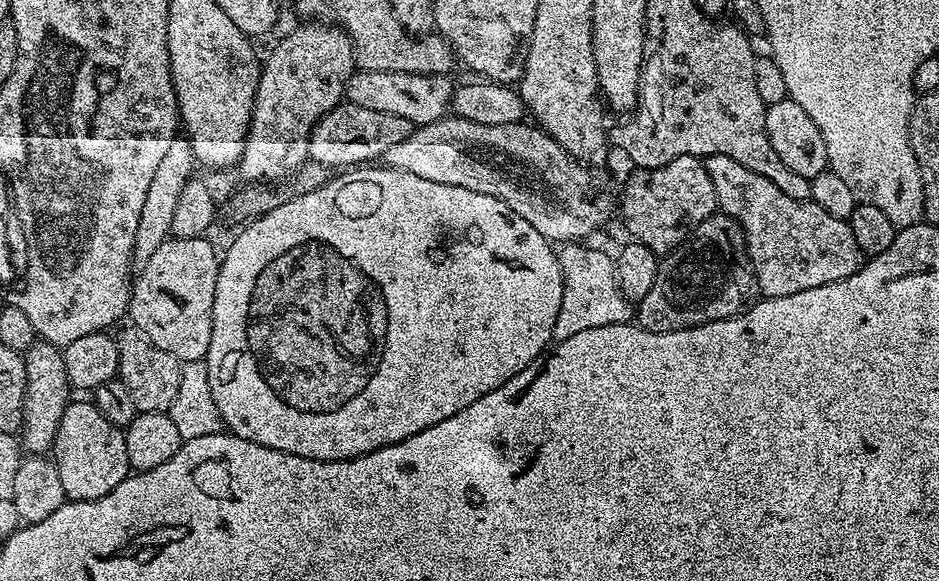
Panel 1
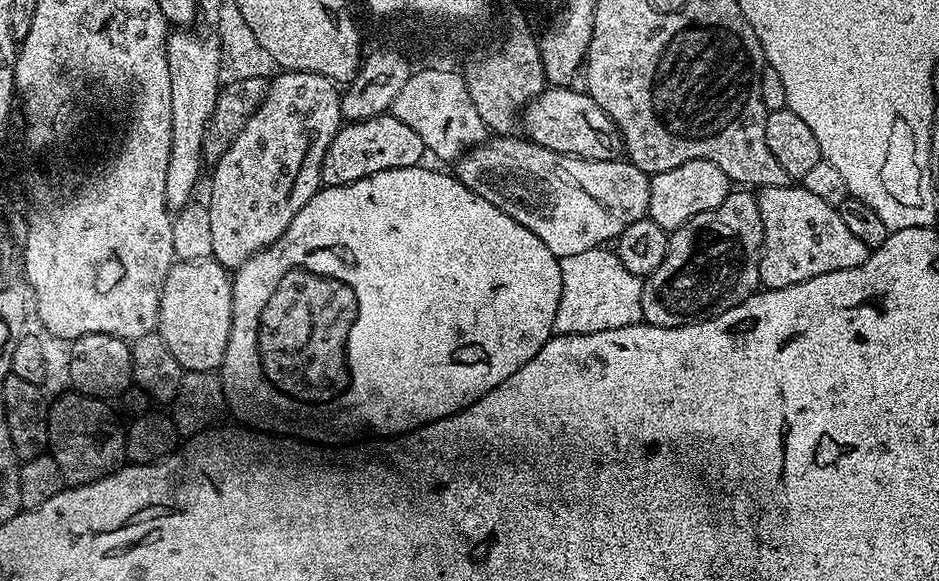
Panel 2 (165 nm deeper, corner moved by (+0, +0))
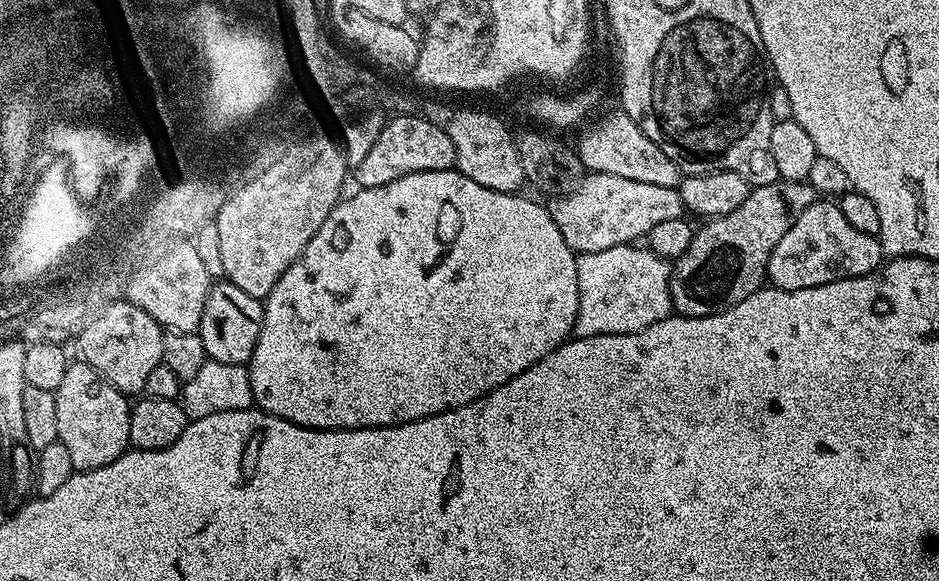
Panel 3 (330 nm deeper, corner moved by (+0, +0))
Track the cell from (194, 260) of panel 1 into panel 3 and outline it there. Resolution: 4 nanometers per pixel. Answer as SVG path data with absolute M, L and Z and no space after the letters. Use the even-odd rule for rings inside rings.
M227 282L213 283L198 329L205 357L218 362L247 365L254 354L254 346L258 346L258 334L262 334L263 321L264 305L257 297Z

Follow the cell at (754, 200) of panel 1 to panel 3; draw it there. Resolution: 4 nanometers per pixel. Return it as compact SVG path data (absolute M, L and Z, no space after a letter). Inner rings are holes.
M818 198L806 206L806 210L802 210L798 222L794 222L778 246L774 246L774 254L770 254L768 263L767 279L773 288L806 290L855 276L865 276L877 271L884 259L877 237L862 234L862 230L850 226L849 220L842 215L839 203L828 198Z

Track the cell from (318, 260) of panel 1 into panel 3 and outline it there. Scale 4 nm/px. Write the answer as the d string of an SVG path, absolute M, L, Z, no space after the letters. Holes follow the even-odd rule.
M434 170L433 172L406 174L394 182L386 182L386 186L360 188L353 196L345 195L340 203L334 206L334 210L326 218L326 222L322 222L322 226L318 226L318 234L314 234L314 238L310 238L306 250L302 250L302 254L288 267L286 274L282 274L282 278L278 278L274 290L270 290L270 294L263 301L262 334L258 334L258 346L254 346L254 354L246 365L250 374L250 390L255 407L272 416L294 422L303 428L389 428L391 424L414 422L427 416L436 416L439 412L451 412L454 408L466 406L477 400L478 397L493 392L498 386L510 382L510 378L522 374L527 368L534 366L542 358L546 358L546 354L550 354L555 348L560 347L565 340L573 335L578 318L576 258L577 253L573 252L570 246L566 246L566 238L562 238L562 230L558 230L551 211L545 205L543 208L542 205L527 200L524 194L499 192L490 190L486 186L478 186L478 182L474 182L474 178L466 178L458 170Z

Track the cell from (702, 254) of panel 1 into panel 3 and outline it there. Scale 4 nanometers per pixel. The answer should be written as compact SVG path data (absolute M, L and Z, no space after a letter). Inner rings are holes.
M778 179L766 186L755 186L749 191L746 202L730 210L730 214L713 216L701 228L697 227L692 233L690 247L672 264L670 278L670 294L673 309L681 316L709 316L715 312L725 312L733 308L742 298L750 298L758 289L765 287L768 275L770 254L774 254L774 246L794 222L798 222L802 210L818 199L818 193L802 180Z

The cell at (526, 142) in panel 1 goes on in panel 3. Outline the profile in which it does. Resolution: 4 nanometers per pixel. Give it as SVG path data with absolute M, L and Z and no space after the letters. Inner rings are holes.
M588 172L579 187L567 194L557 195L553 200L556 201L550 204L550 211L554 222L558 230L562 230L562 238L566 238L566 246L570 246L577 254L610 250L610 246L639 241L639 236L640 239L647 237L650 229L658 226L658 222L667 222L669 218L684 216L686 212L676 188L650 186L650 182L634 182L631 178L618 178L614 174L602 174L601 172Z

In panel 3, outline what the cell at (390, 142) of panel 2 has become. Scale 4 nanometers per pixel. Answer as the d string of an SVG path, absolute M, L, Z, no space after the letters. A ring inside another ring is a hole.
M421 117L418 120L398 120L390 128L384 128L366 158L354 165L354 180L356 176L360 188L373 188L386 186L386 182L394 182L406 174L455 168L456 150L447 127L433 121L426 124Z

